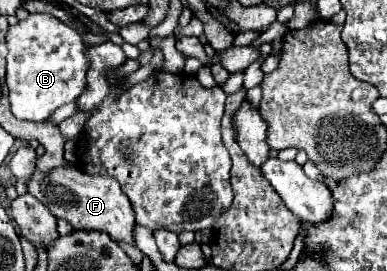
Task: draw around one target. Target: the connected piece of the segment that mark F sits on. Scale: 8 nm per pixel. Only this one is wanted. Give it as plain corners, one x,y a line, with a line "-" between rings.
64,162
56,166
56,170
42,172
34,168
28,180
28,192
36,196
56,218
70,222
76,230
100,230
110,234
110,238
116,242
124,240
134,244
134,210
128,202
128,196
122,194
120,184
110,176
90,176
80,170
80,166

